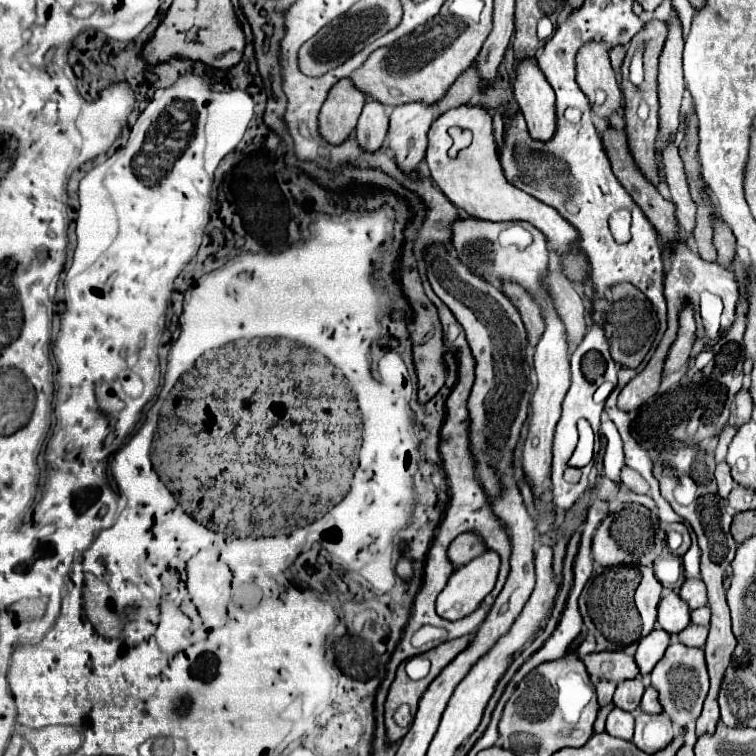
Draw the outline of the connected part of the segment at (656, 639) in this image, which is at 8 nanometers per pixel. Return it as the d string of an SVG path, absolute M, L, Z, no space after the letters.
M662 628L652 630L646 638L640 640L636 654L634 654L634 660L636 660L636 666L642 676L652 672L652 668L656 666L656 662L662 658L664 650L668 648L668 644L670 644L670 636Z

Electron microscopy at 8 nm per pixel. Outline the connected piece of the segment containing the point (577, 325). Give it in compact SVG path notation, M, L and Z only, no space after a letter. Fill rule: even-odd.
M560 268L550 270L546 284L550 286L550 294L554 294L552 298L556 302L560 318L564 318L564 324L568 326L568 346L572 352L580 344L580 338L584 336L584 330L586 330L582 298Z

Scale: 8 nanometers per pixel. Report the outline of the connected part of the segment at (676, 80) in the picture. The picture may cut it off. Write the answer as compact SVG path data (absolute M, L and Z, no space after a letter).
M670 10L668 18L664 20L668 34L660 54L660 74L658 74L658 94L660 94L660 132L664 128L672 130L672 138L676 138L678 130L678 116L680 116L680 102L686 90L684 76L682 76L682 24L676 10Z

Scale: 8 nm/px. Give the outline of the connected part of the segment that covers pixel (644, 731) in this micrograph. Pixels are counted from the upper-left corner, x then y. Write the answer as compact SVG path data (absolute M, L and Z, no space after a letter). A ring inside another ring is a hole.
M636 712L636 732L632 742L646 754L656 754L672 742L672 724L664 714Z

